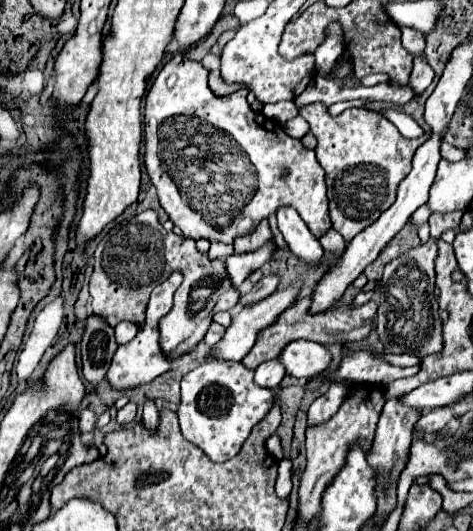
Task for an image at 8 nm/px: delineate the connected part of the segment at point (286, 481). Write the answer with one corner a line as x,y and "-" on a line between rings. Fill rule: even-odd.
289,459
279,461
279,477
275,483
275,491
281,499
285,499
291,493
291,461

